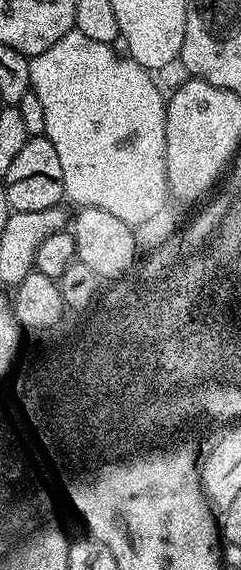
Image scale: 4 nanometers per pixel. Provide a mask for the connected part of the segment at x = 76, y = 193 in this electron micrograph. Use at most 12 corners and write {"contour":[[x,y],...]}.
{"contour":[[77,32],[30,58],[66,200],[168,198],[165,93]]}

